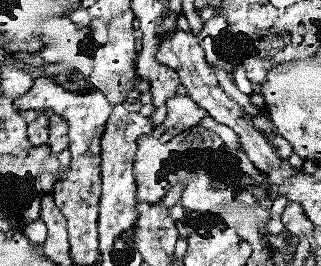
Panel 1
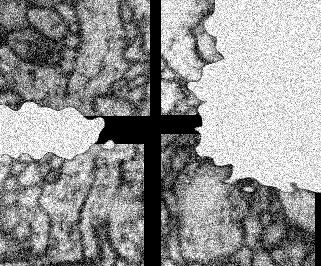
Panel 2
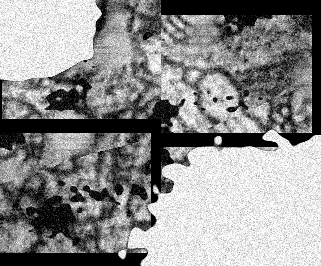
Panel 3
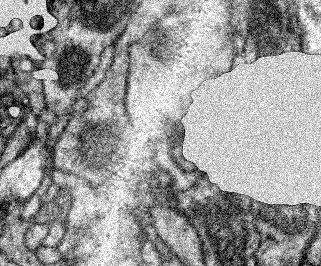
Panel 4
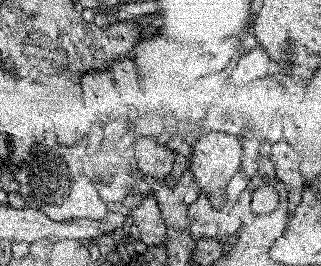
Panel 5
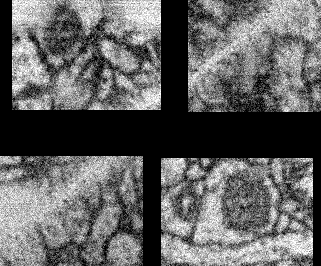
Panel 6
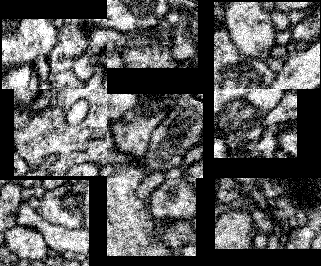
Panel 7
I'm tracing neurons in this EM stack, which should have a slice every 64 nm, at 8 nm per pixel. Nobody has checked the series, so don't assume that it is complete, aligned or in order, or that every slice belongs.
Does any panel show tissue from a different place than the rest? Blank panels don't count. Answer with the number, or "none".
4

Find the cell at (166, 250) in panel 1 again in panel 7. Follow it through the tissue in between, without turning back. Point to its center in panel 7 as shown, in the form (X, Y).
(24, 243)

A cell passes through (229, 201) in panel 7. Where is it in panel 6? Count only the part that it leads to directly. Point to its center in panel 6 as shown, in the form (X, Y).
(105, 81)

